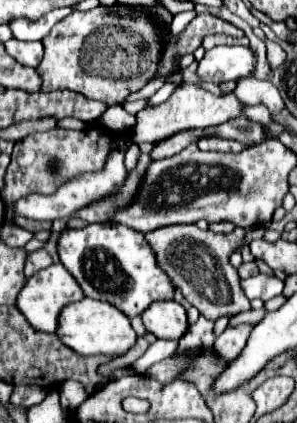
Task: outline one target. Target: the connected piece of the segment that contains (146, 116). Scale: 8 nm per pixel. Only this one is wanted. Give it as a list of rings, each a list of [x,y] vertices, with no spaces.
[[[180,85],[170,97],[168,101],[160,103],[160,105],[146,105],[142,111],[138,111],[136,115],[136,125],[132,127],[132,131],[126,131],[124,137],[128,137],[132,143],[140,145],[140,143],[160,143],[164,139],[168,139],[174,133],[186,131],[186,129],[204,129],[204,127],[216,127],[236,115],[242,113],[242,105],[238,103],[238,99],[234,95],[224,95],[224,97],[216,97],[204,89],[200,89],[198,85]]]

